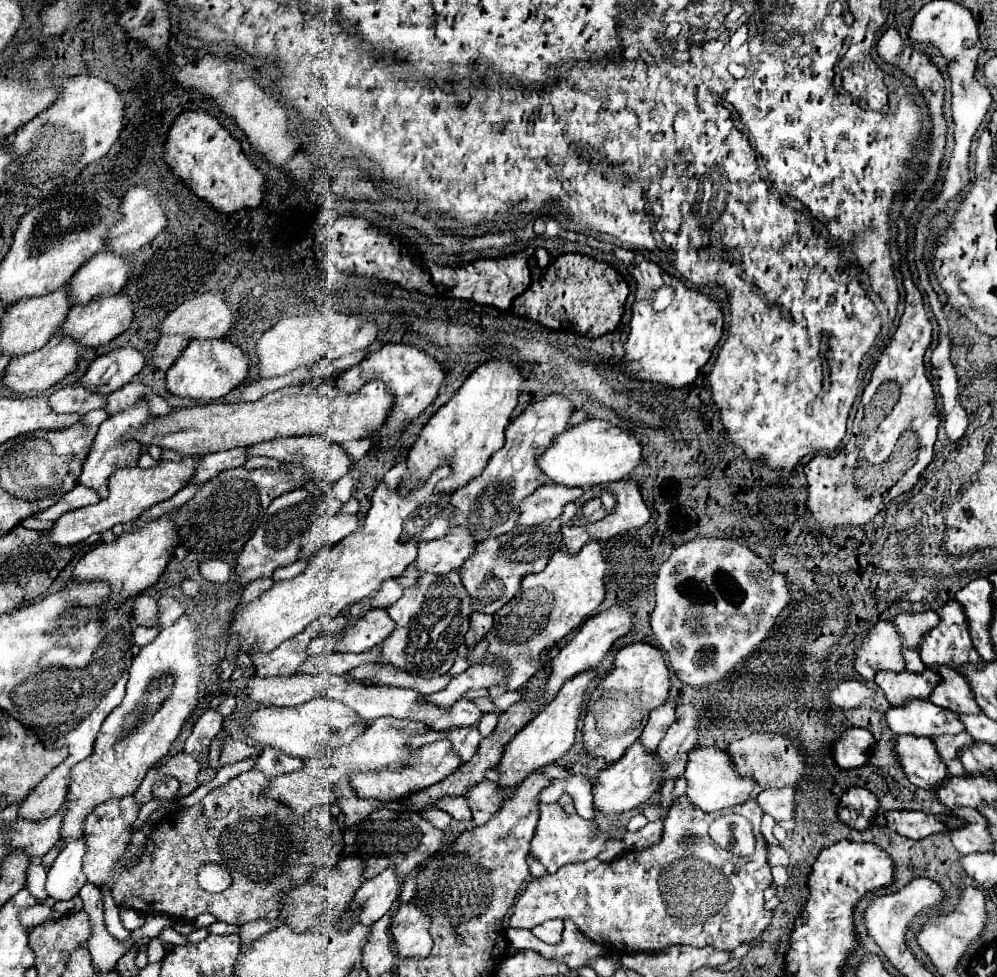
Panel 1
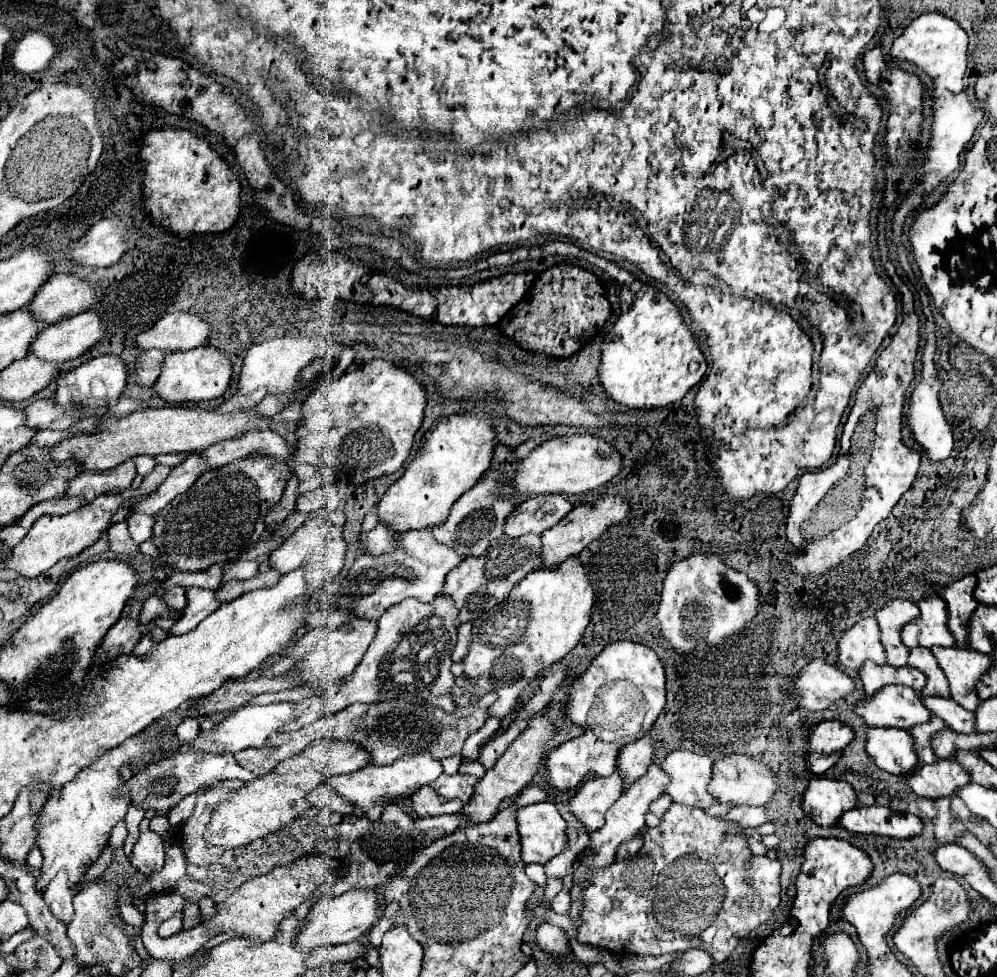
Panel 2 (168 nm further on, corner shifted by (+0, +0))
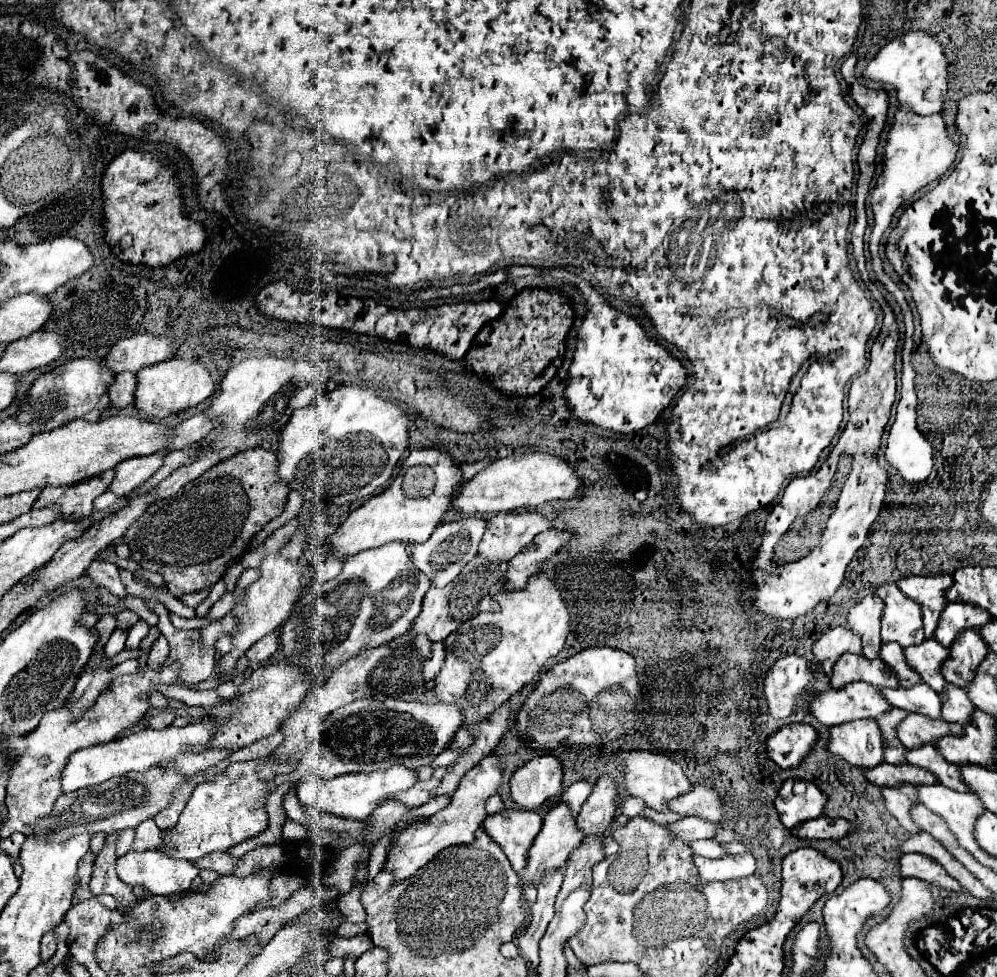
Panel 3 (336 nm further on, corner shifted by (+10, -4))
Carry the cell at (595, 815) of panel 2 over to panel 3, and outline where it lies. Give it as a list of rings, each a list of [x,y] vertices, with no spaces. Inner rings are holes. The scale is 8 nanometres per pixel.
[[[557,803],[553,809],[549,809],[547,817],[543,819],[543,829],[539,831],[533,847],[527,853],[527,867],[523,871],[523,883],[537,883],[545,871],[549,869],[561,869],[565,867],[567,855],[579,847],[579,843],[583,841],[585,833],[579,829],[577,825],[577,817],[573,815],[571,807],[567,803]]]

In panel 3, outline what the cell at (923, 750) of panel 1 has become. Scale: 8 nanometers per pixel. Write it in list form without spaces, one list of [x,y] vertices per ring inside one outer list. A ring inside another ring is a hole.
[[[859,719],[831,727],[827,747],[831,753],[861,769],[871,769],[885,761],[883,733],[873,719]]]

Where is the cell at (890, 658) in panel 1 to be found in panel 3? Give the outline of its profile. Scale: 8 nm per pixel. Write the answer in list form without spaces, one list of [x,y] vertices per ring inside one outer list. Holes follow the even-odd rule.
[[[835,627],[829,629],[815,645],[813,645],[813,655],[819,661],[821,669],[831,675],[833,665],[843,653],[855,653],[863,655],[863,643],[857,633],[853,633],[849,627]]]

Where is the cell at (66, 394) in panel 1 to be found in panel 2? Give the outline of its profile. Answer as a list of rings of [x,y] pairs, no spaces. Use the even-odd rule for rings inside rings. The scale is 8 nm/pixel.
[[[49,399],[35,401],[25,407],[25,419],[27,427],[33,431],[43,431],[43,429],[53,429],[53,431],[63,431],[77,423],[77,417],[69,417]]]

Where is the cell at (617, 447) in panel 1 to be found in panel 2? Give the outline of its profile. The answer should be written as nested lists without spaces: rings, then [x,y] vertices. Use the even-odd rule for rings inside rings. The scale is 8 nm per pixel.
[[[589,435],[555,437],[535,447],[515,467],[513,479],[501,487],[503,495],[581,495],[605,485],[621,471],[621,455],[603,439]]]

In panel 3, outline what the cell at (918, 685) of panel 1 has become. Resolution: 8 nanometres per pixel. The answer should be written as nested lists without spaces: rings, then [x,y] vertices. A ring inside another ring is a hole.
[[[843,655],[839,663],[835,663],[835,671],[831,677],[831,685],[835,689],[843,689],[849,683],[865,681],[875,687],[899,687],[899,677],[887,667],[881,659],[867,659],[863,655]]]

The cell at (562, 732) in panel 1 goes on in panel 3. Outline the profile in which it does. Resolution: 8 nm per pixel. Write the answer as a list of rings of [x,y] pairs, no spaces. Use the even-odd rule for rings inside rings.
[[[491,753],[479,763],[479,767],[467,773],[467,779],[463,779],[463,783],[457,787],[449,805],[443,811],[435,813],[431,819],[423,819],[419,823],[409,825],[407,829],[403,829],[403,833],[397,835],[393,847],[387,853],[387,863],[383,869],[391,869],[395,871],[397,879],[405,879],[411,877],[419,867],[429,863],[441,849],[449,845],[471,845],[477,827],[487,817],[485,803],[491,795],[499,791],[501,783],[503,783],[503,763],[499,755]]]

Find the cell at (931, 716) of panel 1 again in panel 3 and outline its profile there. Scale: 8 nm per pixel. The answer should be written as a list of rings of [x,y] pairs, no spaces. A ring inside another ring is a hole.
[[[851,683],[843,689],[829,689],[809,703],[817,721],[833,727],[857,719],[879,719],[893,707],[887,697],[869,683]]]

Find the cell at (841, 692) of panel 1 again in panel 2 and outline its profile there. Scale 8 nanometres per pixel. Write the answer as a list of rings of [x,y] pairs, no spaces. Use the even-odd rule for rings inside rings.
[[[813,659],[795,679],[791,693],[799,699],[799,707],[809,711],[827,709],[833,701],[853,691],[853,681],[833,665]]]

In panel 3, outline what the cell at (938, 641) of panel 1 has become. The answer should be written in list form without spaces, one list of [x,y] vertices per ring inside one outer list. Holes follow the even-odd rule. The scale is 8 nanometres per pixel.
[[[881,585],[875,593],[885,603],[881,617],[883,643],[899,643],[901,647],[923,643],[925,635],[921,605],[913,599],[907,599],[897,585]]]

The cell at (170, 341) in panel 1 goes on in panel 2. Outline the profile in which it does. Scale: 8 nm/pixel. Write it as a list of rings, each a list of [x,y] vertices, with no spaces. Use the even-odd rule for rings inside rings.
[[[141,351],[139,359],[135,363],[135,383],[141,387],[155,385],[157,377],[161,375],[161,359],[165,357],[165,351]]]

